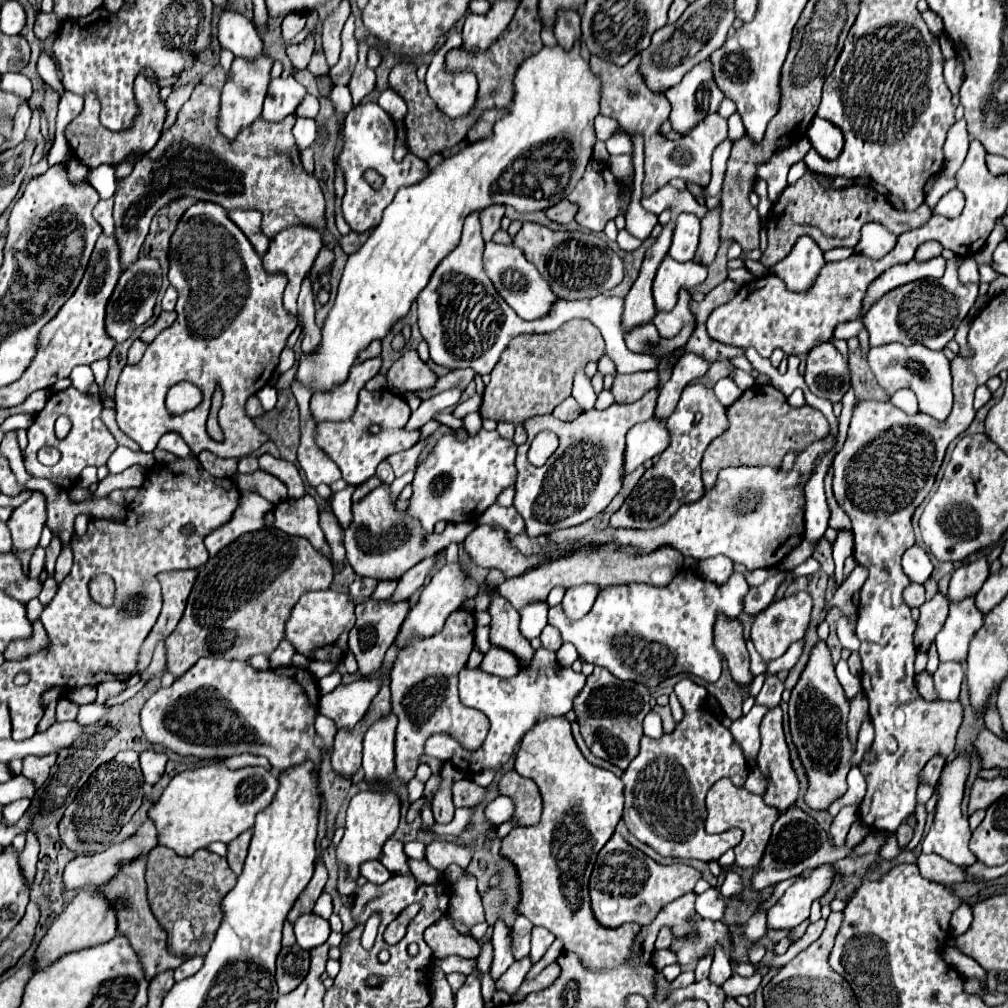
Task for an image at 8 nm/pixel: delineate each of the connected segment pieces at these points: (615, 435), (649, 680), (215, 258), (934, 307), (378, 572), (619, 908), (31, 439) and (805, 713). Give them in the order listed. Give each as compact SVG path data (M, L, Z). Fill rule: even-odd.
M648 390L640 400L632 404L612 404L608 410L582 412L574 422L562 422L554 416L532 416L522 422L528 432L528 440L518 446L516 454L516 498L514 508L520 512L530 538L548 534L552 530L578 526L598 516L622 488L624 478L624 436L638 424L648 420L656 408L658 390ZM540 430L552 430L560 438L558 450L546 460L542 468L528 462L526 452L532 442L532 434Z
M738 566L724 584L702 578L696 568L682 568L664 588L650 584L602 588L594 608L580 620L568 620L558 604L550 608L548 624L560 630L562 642L576 646L580 660L606 668L618 680L632 680L650 688L684 672L716 682L720 678L720 652L714 646L716 618L718 614L738 617L748 588Z
M198 202L188 208L172 236L168 280L180 294L176 304L178 320L148 344L136 366L122 370L114 396L114 402L118 398L116 422L126 436L138 442L142 452L152 452L162 434L176 432L196 456L202 450L218 458L248 456L264 444L264 434L244 412L244 404L268 384L288 336L298 326L298 316L284 310L282 304L288 278L284 272L268 274L264 270L262 258L240 228L228 220L224 208ZM182 380L196 384L204 400L194 410L172 416L164 406L166 392ZM216 382L220 382L224 392L224 402L218 412L224 442L214 442L206 432Z
M946 260L948 270L942 278L916 280L908 286L900 286L884 294L862 318L864 328L870 336L870 346L884 346L900 342L904 346L922 344L930 350L944 350L944 346L954 338L958 324L966 318L968 310L978 298L978 284L962 284L956 274L956 262Z
M378 486L372 490L368 496L364 496L360 502L352 504L352 522L344 530L344 548L346 548L346 560L354 568L358 576L370 576L370 578L380 578L380 580L398 580L400 574L422 562L424 558L430 558L438 554L442 548L446 548L450 542L456 542L462 546L466 536L476 528L474 522L464 522L464 524L448 524L442 534L428 534L422 530L420 522L412 518L406 510L396 510L396 498L390 494L390 486Z
M618 832L606 842L600 850L592 880L590 880L590 896L592 896L592 910L596 920L604 926L620 926L624 922L636 922L640 926L650 924L656 918L660 908L686 892L692 892L694 884L700 880L700 872L686 864L670 864L662 866L648 858L638 848L630 846Z
M68 388L66 392L52 394L48 398L48 404L44 406L44 410L40 414L36 414L34 424L28 428L28 448L26 448L26 470L28 470L28 474L32 474L36 478L48 478L56 486L68 490L70 486L74 486L74 482L78 480L80 472L86 466L104 466L108 462L110 454L118 448L118 442L114 440L110 430L100 420L100 410L102 410L102 404L100 404L98 394L86 396L86 394L78 392L76 388ZM60 414L66 414L72 420L72 430L70 430L68 438L64 438L64 440L58 440L54 434L54 422ZM42 446L58 446L58 450L62 454L60 462L56 466L52 466L52 470L42 466L36 458L36 452Z
M818 642L812 650L810 662L806 670L802 672L796 688L792 690L788 716L790 716L790 734L792 742L798 750L798 756L802 760L806 778L808 778L808 790L804 794L806 806L812 810L828 810L828 806L844 796L848 790L846 774L852 766L852 756L856 752L856 746L848 738L848 710L850 704L844 698L842 686L834 674L834 664L830 658L830 650L824 642Z

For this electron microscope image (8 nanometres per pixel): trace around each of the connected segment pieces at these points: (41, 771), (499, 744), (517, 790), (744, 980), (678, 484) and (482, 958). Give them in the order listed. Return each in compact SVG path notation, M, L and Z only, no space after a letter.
M46 754L44 758L38 758L38 756L26 756L26 778L34 782L34 788L40 788L48 774L50 774L50 768L54 766L56 762L56 756L58 754Z
M542 648L536 652L536 656L532 660L532 668L526 668L524 672L520 672L518 680L500 680L498 676L488 676L486 672L480 672L480 668L476 668L476 670L464 668L462 676L460 676L460 702L464 706L472 706L488 716L488 720L490 720L488 738L484 740L484 744L478 750L470 752L470 750L462 748L460 744L454 744L452 736L436 734L426 740L426 748L424 748L426 756L452 762L456 768L460 768L466 774L478 774L484 768L500 770L502 764L506 764L506 760L512 756L512 752L518 746L518 742L522 740L522 736L538 720L542 720L546 716L562 716L562 714L570 712L574 698L584 688L584 682L586 682L584 674L576 674L572 668L564 668L564 666L556 674L554 664L556 664L556 652Z
M510 770L502 776L498 784L498 794L510 796L514 800L514 814L510 820L518 826L532 826L540 820L542 800L532 780L522 778L514 770Z
M756 970L751 977L741 977L737 974L732 975L721 986L726 996L737 997L740 995L749 995L756 991L760 985L762 976Z
M690 384L668 418L670 446L660 454L660 460L644 472L624 504L610 516L612 528L656 528L662 526L682 504L696 502L704 494L700 478L700 460L708 444L722 436L728 428L726 408L716 398L714 390L704 384Z
M488 942L488 944L480 950L480 956L478 956L478 972L488 972L490 960L492 960L492 946L490 946L490 942Z

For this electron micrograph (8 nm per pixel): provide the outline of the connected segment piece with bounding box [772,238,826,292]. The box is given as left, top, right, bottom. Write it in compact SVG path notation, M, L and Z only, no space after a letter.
M800 238L792 252L778 262L772 272L786 282L788 290L806 292L824 264L824 252L818 244L812 238Z

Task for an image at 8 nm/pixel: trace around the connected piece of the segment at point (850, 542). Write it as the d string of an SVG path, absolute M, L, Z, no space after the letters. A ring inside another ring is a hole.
M840 530L833 545L832 556L835 563L834 576L837 588L843 582L843 568L846 558L853 555L854 537L851 531Z

